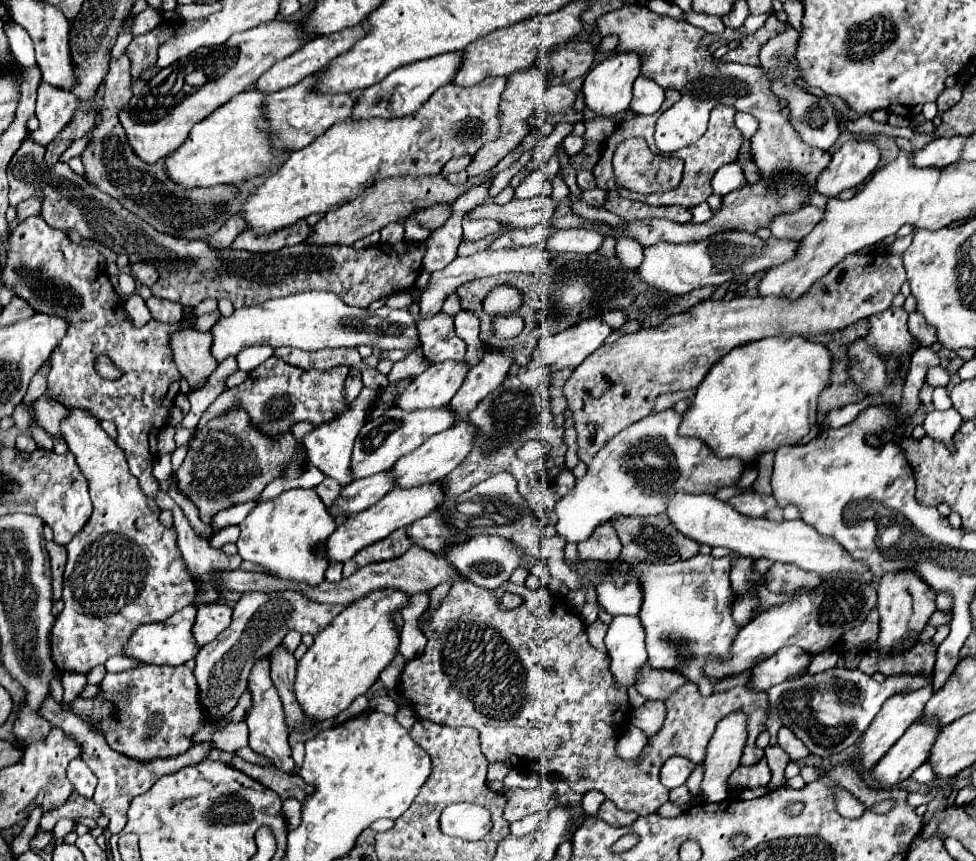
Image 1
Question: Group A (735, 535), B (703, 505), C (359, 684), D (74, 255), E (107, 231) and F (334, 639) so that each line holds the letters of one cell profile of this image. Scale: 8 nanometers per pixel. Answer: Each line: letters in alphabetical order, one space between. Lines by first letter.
A B
C F
D
E

